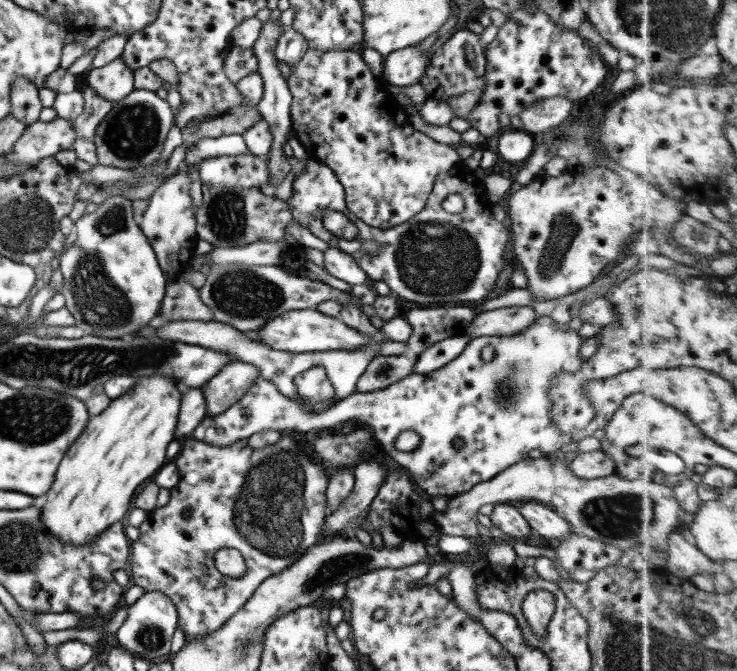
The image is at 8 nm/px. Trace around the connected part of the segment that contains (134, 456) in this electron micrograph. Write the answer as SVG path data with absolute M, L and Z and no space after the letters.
M165 374L140 376L134 388L116 399L98 416L91 416L84 432L69 446L58 466L56 480L42 506L42 524L58 540L80 546L92 542L102 531L127 515L140 484L149 482L165 465L168 445L175 439L181 396L185 389Z

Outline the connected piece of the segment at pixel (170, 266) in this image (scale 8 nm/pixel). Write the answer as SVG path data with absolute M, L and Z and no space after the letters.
M182 162L178 172L170 175L170 178L160 184L153 196L149 198L148 208L142 216L139 226L166 274L166 284L186 270L199 241L196 220L194 220L194 206L192 198L190 198L190 185L194 180L194 170L195 167Z

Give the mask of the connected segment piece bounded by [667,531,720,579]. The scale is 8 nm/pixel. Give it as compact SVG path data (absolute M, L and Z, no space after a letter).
M678 531L671 534L670 558L667 570L674 575L689 579L704 572L714 576L719 564L714 562L698 545L690 544Z

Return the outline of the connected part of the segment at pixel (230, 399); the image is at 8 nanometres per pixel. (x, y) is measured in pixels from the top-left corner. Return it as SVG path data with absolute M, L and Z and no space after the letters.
M247 362L228 363L201 386L206 401L206 416L213 417L228 410L249 389L259 368Z

